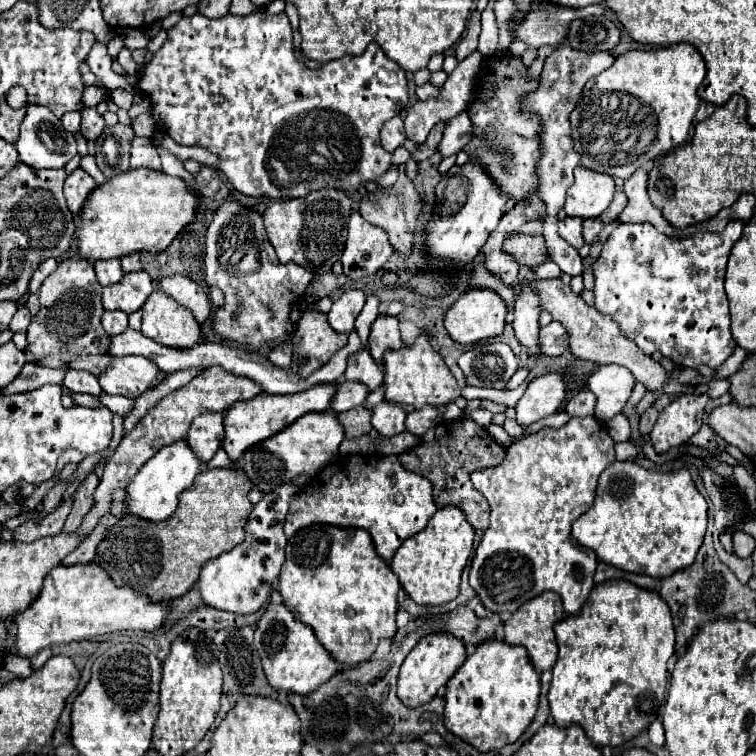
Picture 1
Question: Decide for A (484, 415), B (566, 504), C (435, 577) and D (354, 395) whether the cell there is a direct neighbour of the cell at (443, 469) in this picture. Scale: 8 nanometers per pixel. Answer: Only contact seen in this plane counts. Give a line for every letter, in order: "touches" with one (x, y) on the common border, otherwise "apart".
A: touches (475, 422)
B: touches (479, 492)
C: touches (462, 512)
D: apart

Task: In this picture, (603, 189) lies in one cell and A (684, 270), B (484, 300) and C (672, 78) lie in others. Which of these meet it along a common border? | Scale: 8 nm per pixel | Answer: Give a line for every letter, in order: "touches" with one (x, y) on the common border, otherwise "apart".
A: apart
B: apart
C: touches (595, 170)

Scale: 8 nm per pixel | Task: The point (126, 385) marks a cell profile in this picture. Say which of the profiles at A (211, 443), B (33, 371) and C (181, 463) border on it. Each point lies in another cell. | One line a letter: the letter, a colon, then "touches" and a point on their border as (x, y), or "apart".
A: apart
B: apart
C: apart

